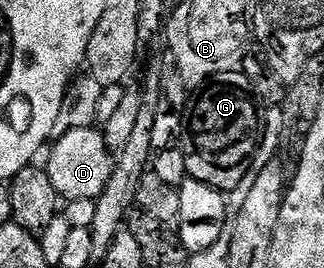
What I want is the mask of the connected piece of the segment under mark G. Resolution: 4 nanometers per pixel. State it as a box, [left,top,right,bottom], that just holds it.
[184,71,266,193]

